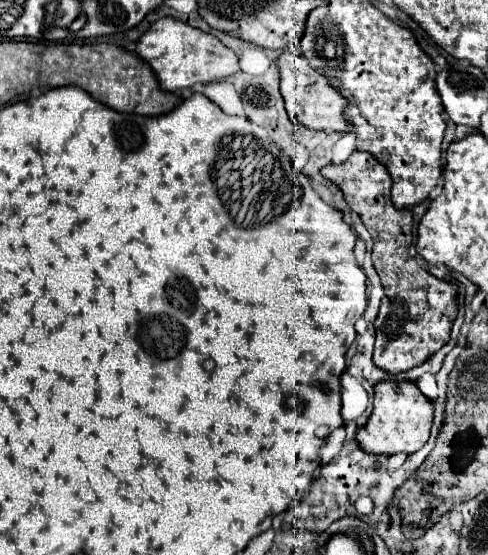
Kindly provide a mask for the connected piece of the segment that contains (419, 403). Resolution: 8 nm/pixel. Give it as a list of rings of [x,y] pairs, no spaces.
[[[380,381],[374,385],[374,411],[368,423],[358,431],[356,441],[364,451],[370,453],[414,453],[422,449],[430,437],[430,427],[434,421],[434,403],[422,395],[414,381]]]

